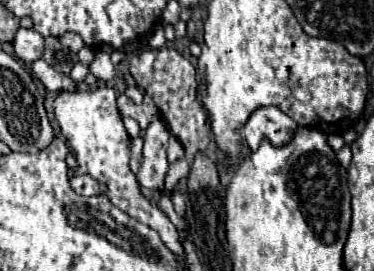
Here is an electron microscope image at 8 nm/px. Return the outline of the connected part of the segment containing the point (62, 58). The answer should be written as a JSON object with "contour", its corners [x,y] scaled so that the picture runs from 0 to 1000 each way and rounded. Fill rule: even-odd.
{"contour":[[[126,137],[126,144],[120,144],[115,218],[120,218],[136,247],[147,247],[152,262],[163,262],[163,269],[174,269],[174,277],[184,277],[184,262],[190,262],[195,240],[206,232],[206,203],[201,203],[190,181],[168,173],[168,159],[158,159],[152,137]]]}

